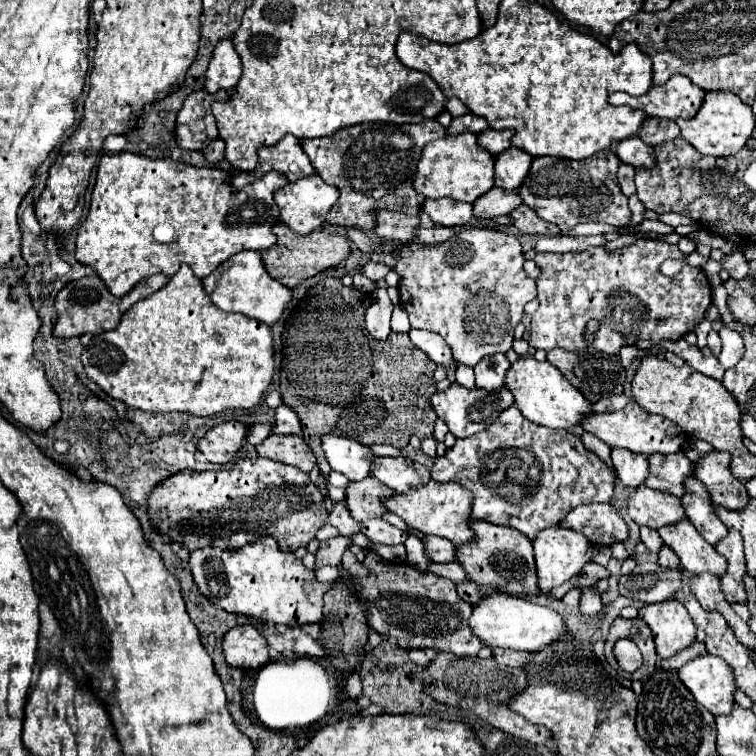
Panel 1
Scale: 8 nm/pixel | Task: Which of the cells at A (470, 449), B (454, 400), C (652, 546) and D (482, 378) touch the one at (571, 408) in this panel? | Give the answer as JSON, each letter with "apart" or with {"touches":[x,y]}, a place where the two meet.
{"A":{"touches":[535,422]},"B":{"touches":[510,392]},"C":"apart","D":{"touches":[505,374]}}

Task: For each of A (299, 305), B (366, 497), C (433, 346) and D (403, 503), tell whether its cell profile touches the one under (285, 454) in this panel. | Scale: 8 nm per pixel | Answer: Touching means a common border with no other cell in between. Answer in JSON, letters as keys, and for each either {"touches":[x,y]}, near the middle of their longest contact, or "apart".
{"A":{"touches":[310,448]},"B":"apart","C":"apart","D":"apart"}

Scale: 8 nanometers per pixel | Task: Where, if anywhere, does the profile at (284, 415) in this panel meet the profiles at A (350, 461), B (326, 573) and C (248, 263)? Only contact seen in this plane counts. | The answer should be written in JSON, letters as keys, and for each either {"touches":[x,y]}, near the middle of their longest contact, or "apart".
{"A":"apart","B":"apart","C":"apart"}

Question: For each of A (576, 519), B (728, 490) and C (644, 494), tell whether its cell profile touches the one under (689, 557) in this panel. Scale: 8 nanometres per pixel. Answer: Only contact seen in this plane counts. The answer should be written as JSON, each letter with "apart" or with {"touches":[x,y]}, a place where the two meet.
{"A":"apart","B":"apart","C":{"touches":[672,523]}}

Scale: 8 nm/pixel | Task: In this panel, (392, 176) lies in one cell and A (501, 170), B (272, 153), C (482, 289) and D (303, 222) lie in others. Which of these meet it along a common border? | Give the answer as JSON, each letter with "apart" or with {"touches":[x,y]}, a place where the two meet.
{"A":"apart","B":{"touches":[308,156]},"C":{"touches":[389,211]},"D":{"touches":[336,199]}}

